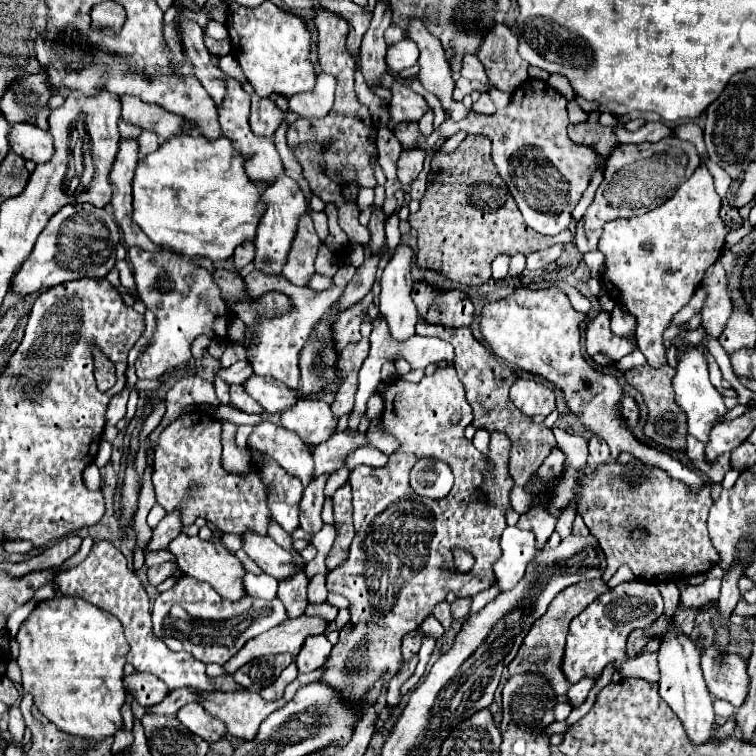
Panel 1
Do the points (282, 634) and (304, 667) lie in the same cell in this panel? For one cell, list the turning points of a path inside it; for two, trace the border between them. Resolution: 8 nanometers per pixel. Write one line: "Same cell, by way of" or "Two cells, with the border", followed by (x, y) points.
Two cells, with the border (294, 658), (297, 657), (299, 651), (303, 648), (303, 645), (305, 644), (307, 637), (322, 636), (322, 634), (326, 634)

